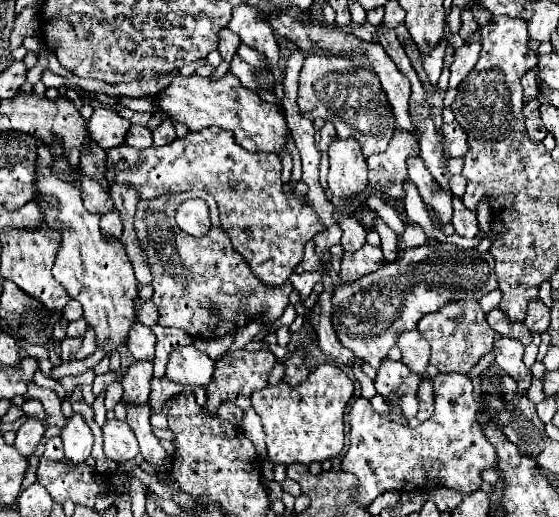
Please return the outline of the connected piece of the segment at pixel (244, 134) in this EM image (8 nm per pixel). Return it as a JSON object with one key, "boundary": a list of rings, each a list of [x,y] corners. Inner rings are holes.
{"boundary":[[[225,73],[219,81],[197,75],[177,75],[171,81],[169,89],[161,91],[157,107],[159,113],[165,113],[173,123],[185,123],[189,131],[199,131],[205,127],[219,127],[231,131],[235,143],[243,145],[243,149],[251,153],[265,151],[279,155],[281,151],[287,151],[285,143],[289,137],[289,127],[285,121],[285,113],[279,111],[273,103],[267,103],[259,95],[245,89],[233,73]]]}

